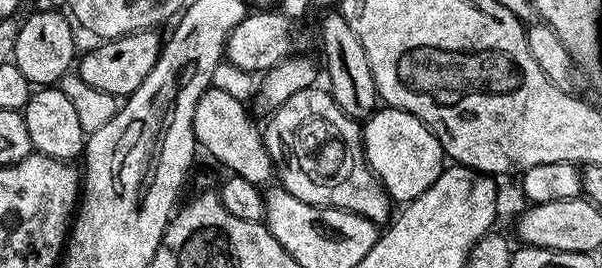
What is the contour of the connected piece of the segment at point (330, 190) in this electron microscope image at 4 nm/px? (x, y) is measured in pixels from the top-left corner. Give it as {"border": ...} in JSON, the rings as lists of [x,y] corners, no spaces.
{"border":[[[315,85],[308,89],[300,89],[300,93],[292,93],[284,105],[280,105],[264,123],[262,140],[266,143],[268,153],[274,162],[276,179],[280,186],[292,197],[300,197],[300,201],[308,201],[308,205],[317,207],[335,207],[356,213],[368,221],[382,225],[391,218],[392,200],[390,194],[382,187],[382,182],[374,175],[368,165],[366,152],[362,150],[360,127],[354,119],[341,111],[329,90]]]}

